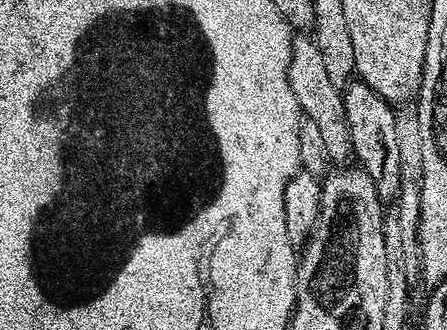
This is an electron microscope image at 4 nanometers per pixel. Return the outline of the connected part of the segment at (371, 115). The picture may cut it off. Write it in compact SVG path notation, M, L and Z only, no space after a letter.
M353 82L343 91L343 112L349 128L351 153L358 158L357 163L363 167L377 186L379 199L388 202L399 195L394 188L394 168L399 166L398 144L396 142L396 112L390 102L376 94L364 82Z

